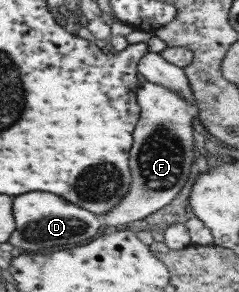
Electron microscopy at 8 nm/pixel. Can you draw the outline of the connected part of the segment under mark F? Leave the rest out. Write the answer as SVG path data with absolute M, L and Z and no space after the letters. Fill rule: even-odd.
M146 81L136 91L139 117L132 132L132 144L128 152L128 170L131 176L128 190L116 208L104 214L106 226L120 226L144 218L160 210L172 201L188 178L194 157L192 156L192 115L188 113L190 102L177 92Z

